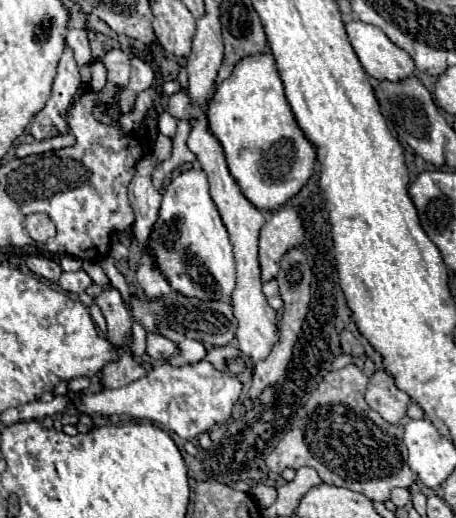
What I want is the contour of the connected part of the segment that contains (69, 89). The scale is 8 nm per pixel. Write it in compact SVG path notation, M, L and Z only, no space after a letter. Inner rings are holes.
M70 46L64 48L64 54L58 64L58 74L54 78L52 96L48 98L42 112L34 116L30 122L30 134L36 140L54 138L68 132L68 110L76 100L80 88L80 74L78 64L74 60L74 50Z

